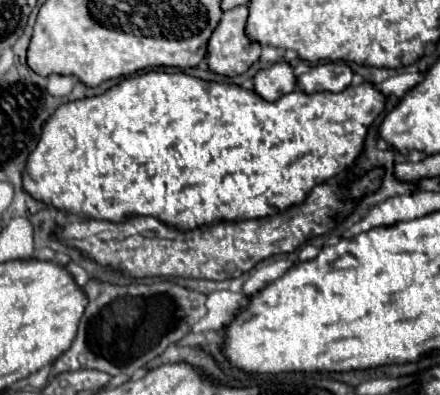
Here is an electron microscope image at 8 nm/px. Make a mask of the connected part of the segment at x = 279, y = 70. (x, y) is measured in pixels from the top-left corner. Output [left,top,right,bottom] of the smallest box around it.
[253,62,295,100]

